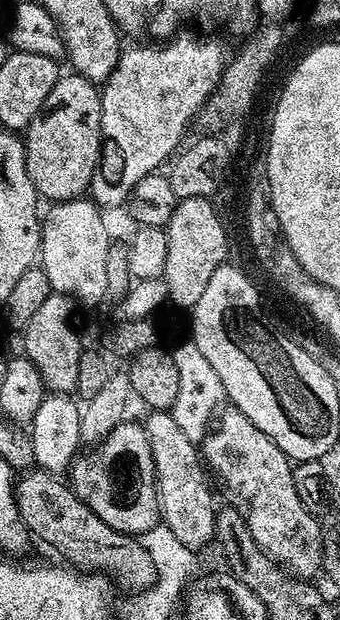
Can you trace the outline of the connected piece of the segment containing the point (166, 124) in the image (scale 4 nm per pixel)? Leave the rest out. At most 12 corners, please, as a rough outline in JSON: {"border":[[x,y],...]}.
{"border":[[185,32],[122,48],[88,192],[124,206],[224,75]]}

